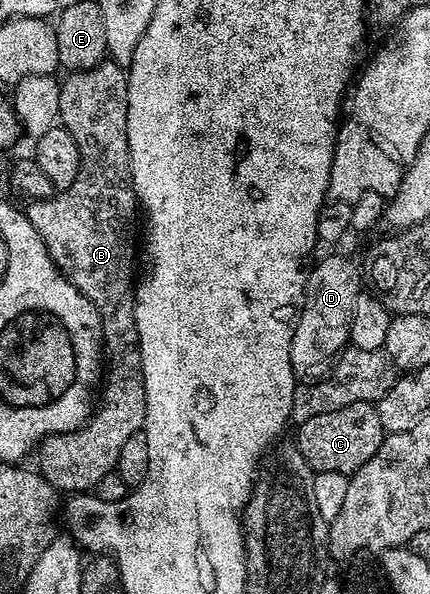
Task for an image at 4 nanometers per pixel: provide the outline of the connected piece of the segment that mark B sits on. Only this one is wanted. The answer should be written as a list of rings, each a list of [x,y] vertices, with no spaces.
[[[105,58],[101,64],[94,66],[90,70],[82,70],[81,72],[68,72],[63,77],[60,85],[60,118],[59,123],[66,130],[70,130],[70,134],[74,134],[74,142],[78,142],[78,154],[80,155],[80,165],[78,166],[78,178],[74,178],[74,182],[70,182],[68,188],[59,189],[48,199],[33,199],[28,205],[27,223],[34,226],[34,230],[38,230],[38,234],[42,238],[42,242],[46,242],[48,253],[52,255],[61,272],[72,281],[72,285],[79,290],[83,296],[93,304],[100,315],[100,324],[104,327],[104,347],[106,349],[106,379],[102,384],[102,391],[98,396],[98,403],[95,405],[94,411],[88,417],[88,421],[81,428],[75,428],[72,432],[60,432],[56,436],[47,436],[45,440],[41,440],[38,445],[38,456],[40,452],[39,471],[46,479],[56,487],[57,492],[61,494],[88,494],[96,489],[98,482],[102,482],[102,478],[106,478],[106,474],[110,474],[118,462],[118,453],[122,451],[122,445],[130,439],[130,434],[141,431],[144,427],[144,419],[146,418],[146,386],[144,385],[144,371],[142,370],[142,354],[140,353],[140,339],[138,338],[138,326],[136,325],[136,290],[134,287],[134,276],[132,280],[132,267],[136,264],[136,216],[138,220],[138,201],[136,191],[132,185],[132,163],[130,162],[130,154],[128,153],[128,135],[126,134],[126,118],[128,117],[128,73],[121,65],[117,64],[111,58]]]

